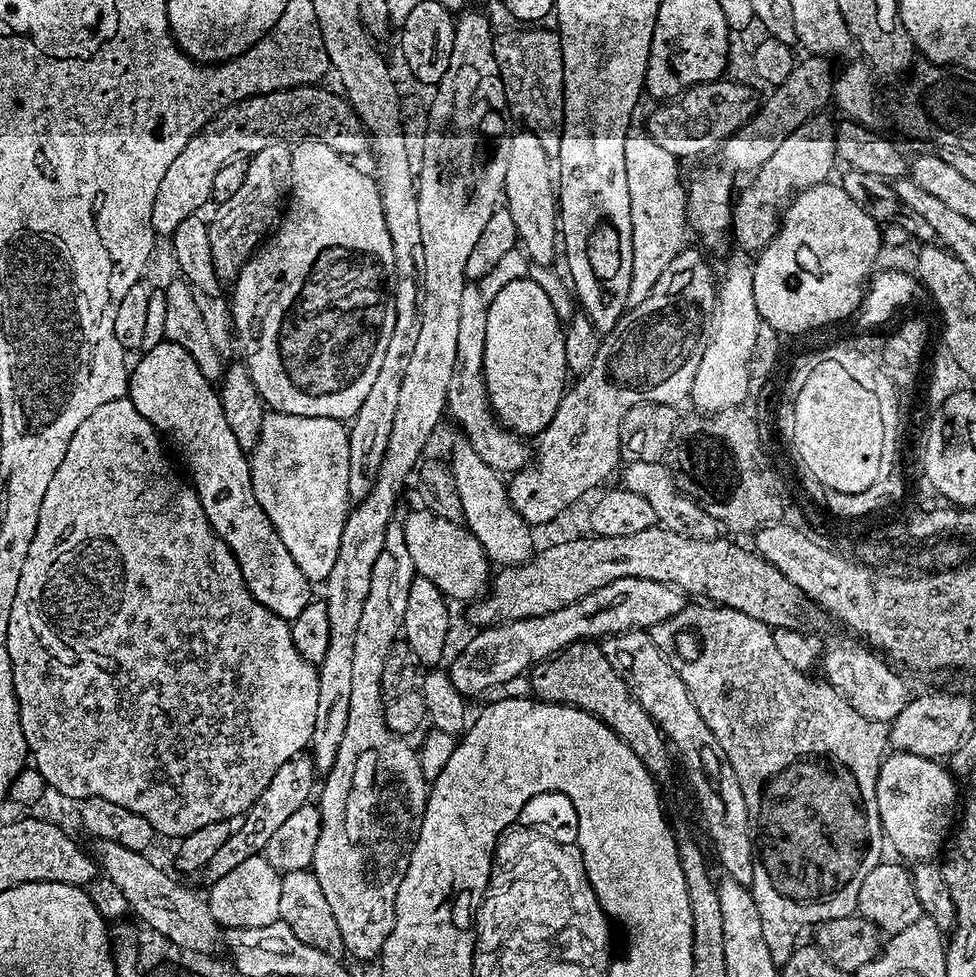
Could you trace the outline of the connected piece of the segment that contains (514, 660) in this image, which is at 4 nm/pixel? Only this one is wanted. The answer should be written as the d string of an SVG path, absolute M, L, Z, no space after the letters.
M602 586L586 594L572 605L554 610L545 616L506 620L479 629L480 633L452 660L450 675L454 686L466 698L480 696L484 691L495 690L510 678L525 675L537 664L556 656L563 648L581 642L596 642L612 636L612 587Z

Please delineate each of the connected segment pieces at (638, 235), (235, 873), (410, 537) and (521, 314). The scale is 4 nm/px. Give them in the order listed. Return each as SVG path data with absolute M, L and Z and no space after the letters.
M633 131L626 138L626 182L630 186L632 219L632 273L629 305L646 302L650 290L686 247L690 223L687 214L685 181L680 181L681 161L670 150L654 142L647 131Z
M248 855L246 862L242 862L242 866L234 866L234 870L230 870L230 874L226 874L226 878L218 878L211 885L212 889L206 892L210 914L224 930L236 927L267 926L275 920L279 920L278 901L282 895L280 878L281 873L276 872L274 866L270 866L270 862L264 860L263 855Z
M425 508L417 509L403 521L406 546L414 560L417 575L428 578L447 599L479 599L492 580L492 562L481 543L461 523L452 523Z
M532 278L515 280L510 286L502 286L493 300L487 301L486 342L484 358L484 382L488 388L488 400L495 418L505 429L523 438L539 437L551 423L566 391L564 376L569 375L566 366L564 328L558 308L552 305L548 292Z

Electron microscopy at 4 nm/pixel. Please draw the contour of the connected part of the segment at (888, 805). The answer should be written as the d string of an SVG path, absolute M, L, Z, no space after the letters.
M893 751L891 754L885 755L884 759L880 762L880 773L878 774L878 778L876 779L876 801L878 802L878 814L880 815L880 824L884 828L884 835L886 837L887 843L890 845L891 851L892 848L897 852L900 857L908 862L921 862L921 861L931 861L934 856L938 855L940 852L940 847L944 844L944 839L949 839L950 829L954 824L954 816L952 820L952 807L957 807L958 804L958 796L956 800L956 785L958 785L958 780L952 773L949 771L947 767L939 759L932 759L930 757L919 757L917 754L910 753L902 753Z

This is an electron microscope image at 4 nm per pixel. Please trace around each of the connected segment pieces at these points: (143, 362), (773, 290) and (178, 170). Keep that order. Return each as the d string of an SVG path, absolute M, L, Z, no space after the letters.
M163 342L143 353L140 358L128 377L127 399L132 400L134 406L138 406L138 412L155 426L157 432L165 437L173 436L180 443L180 452L192 471L190 483L196 489L202 508L206 510L210 526L234 554L252 597L262 602L266 610L278 614L278 618L289 622L296 620L298 614L306 610L314 592L308 589L311 587L306 574L298 570L298 562L290 558L290 550L286 550L282 538L278 538L278 530L274 530L270 518L266 518L266 510L262 510L262 506L258 506L258 498L254 498L249 457L240 449L229 424L226 423L226 414L222 414L220 405L221 397L213 381L204 377L202 370L198 370L198 362L194 362L194 358L190 358L190 354L186 354L186 350L182 350L182 346L177 344Z
M832 183L816 184L812 188L805 188L793 196L791 204L787 205L782 213L782 219L776 229L776 235L773 236L765 248L759 249L757 256L760 257L751 265L754 299L757 302L757 310L761 321L769 323L774 330L781 334L787 334L787 332L808 332L811 328L820 328L823 324L832 324L835 320L844 320L848 315L851 317L859 309L861 301L864 299L866 285L873 275L876 256L882 247L881 225L877 224L874 218L870 218L870 214L866 214L866 210L862 210L862 206L858 206L858 202L854 202L854 198L850 198L850 194L846 194L843 186L839 183Z
M300 84L282 92L252 96L222 109L209 124L203 124L194 138L182 146L182 154L170 162L158 185L158 198L154 198L152 211L152 228L157 237L171 237L186 218L196 216L199 208L211 201L212 183L224 164L237 158L251 158L272 143L288 144L315 138L345 158L368 156L370 137L358 114L339 91L331 92L324 87Z

